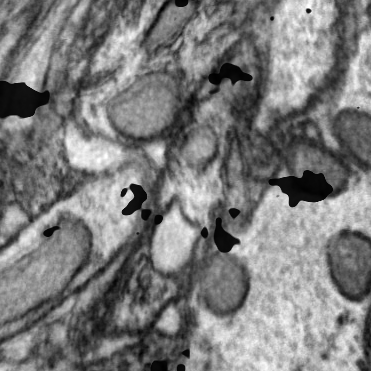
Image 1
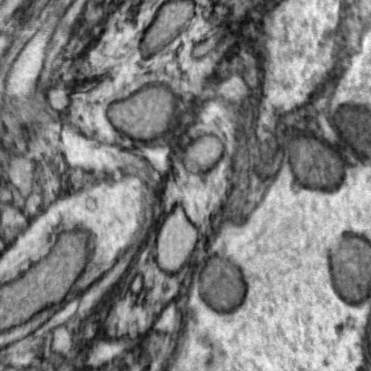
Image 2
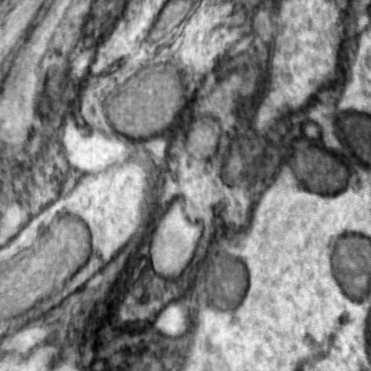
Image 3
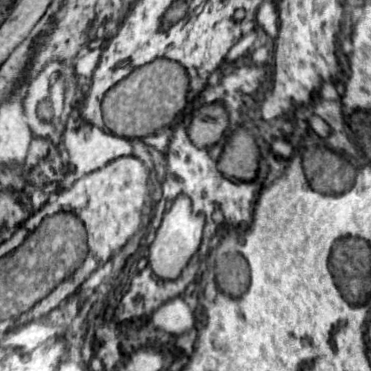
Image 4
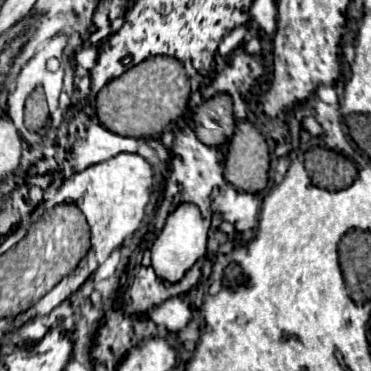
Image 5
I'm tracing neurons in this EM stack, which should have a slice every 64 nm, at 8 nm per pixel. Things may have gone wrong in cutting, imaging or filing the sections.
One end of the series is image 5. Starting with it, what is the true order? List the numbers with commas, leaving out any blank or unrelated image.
5, 4, 3, 1, 2

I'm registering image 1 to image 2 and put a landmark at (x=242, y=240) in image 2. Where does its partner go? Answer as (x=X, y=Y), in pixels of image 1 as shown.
(x=245, y=238)

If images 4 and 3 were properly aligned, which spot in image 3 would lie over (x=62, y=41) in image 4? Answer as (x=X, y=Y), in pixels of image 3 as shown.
(x=59, y=34)

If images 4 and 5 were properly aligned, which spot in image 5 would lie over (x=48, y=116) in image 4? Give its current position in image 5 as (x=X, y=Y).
(x=42, y=111)

